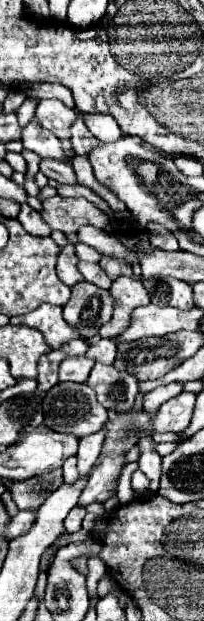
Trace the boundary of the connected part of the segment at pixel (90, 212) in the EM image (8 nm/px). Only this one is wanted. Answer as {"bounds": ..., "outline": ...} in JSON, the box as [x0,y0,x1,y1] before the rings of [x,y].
{"bounds":[43,197,111,243],"outline":[[[49,197],[43,201],[43,221],[51,229],[59,229],[71,243],[77,243],[77,229],[91,225],[99,229],[111,223],[111,217],[103,213],[85,198]]]}

